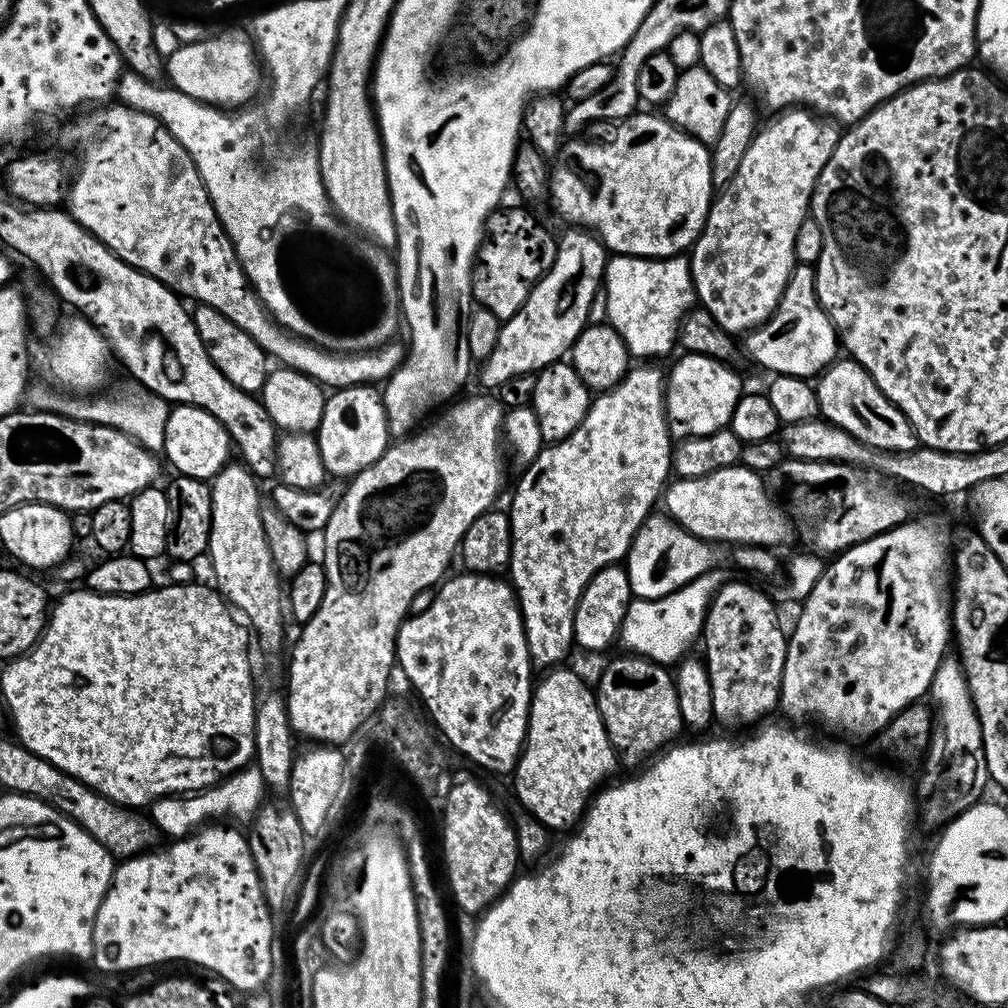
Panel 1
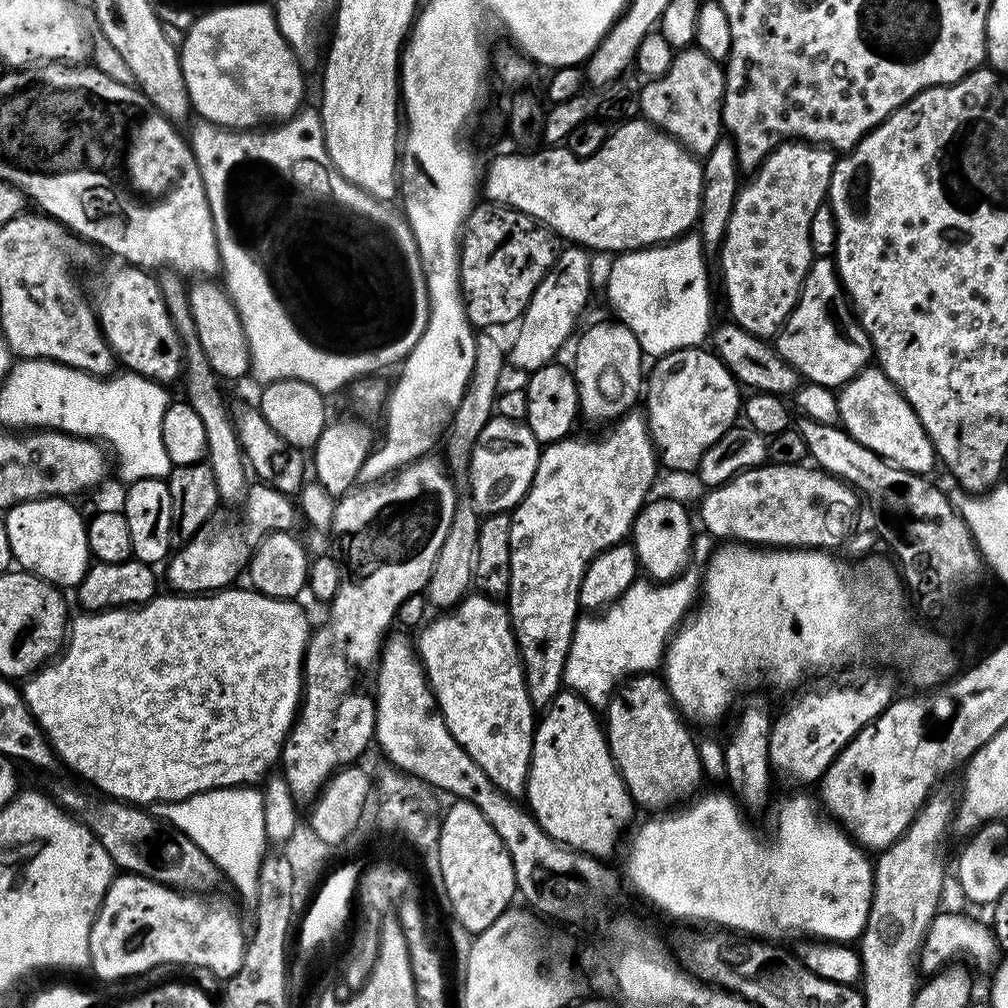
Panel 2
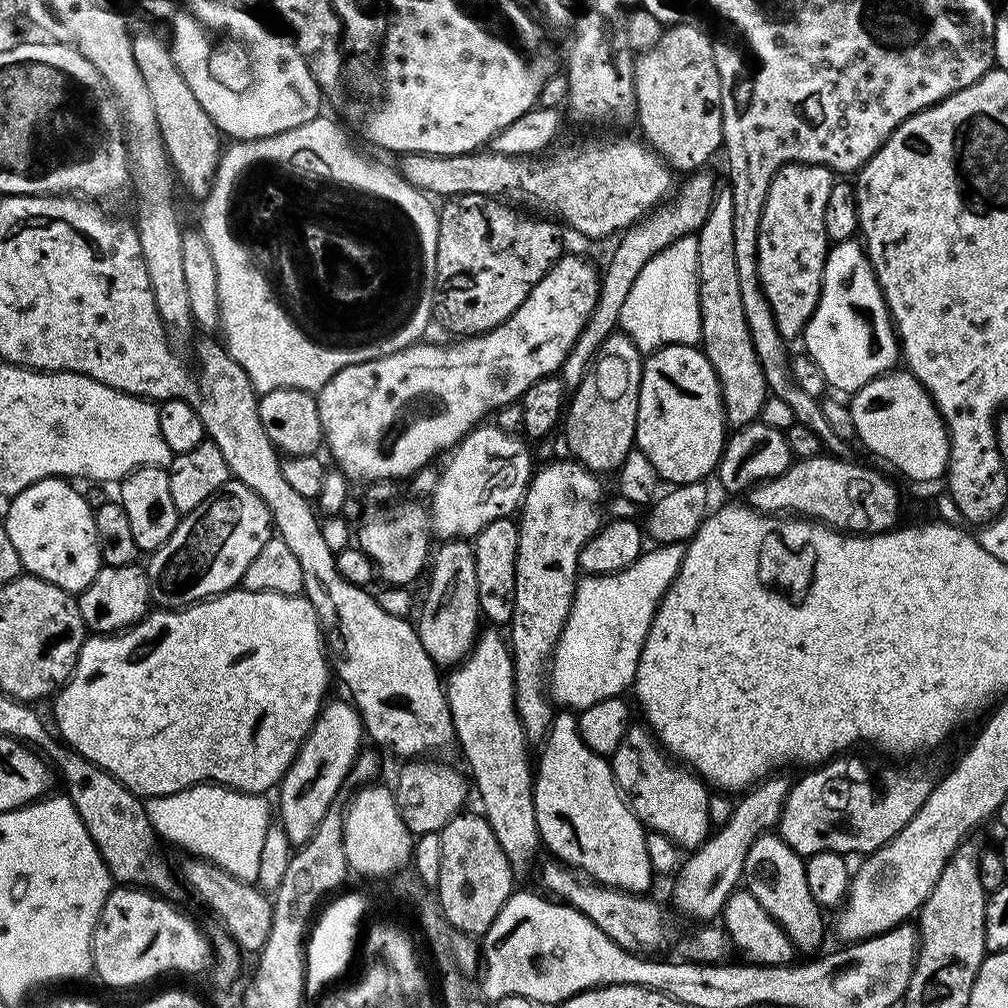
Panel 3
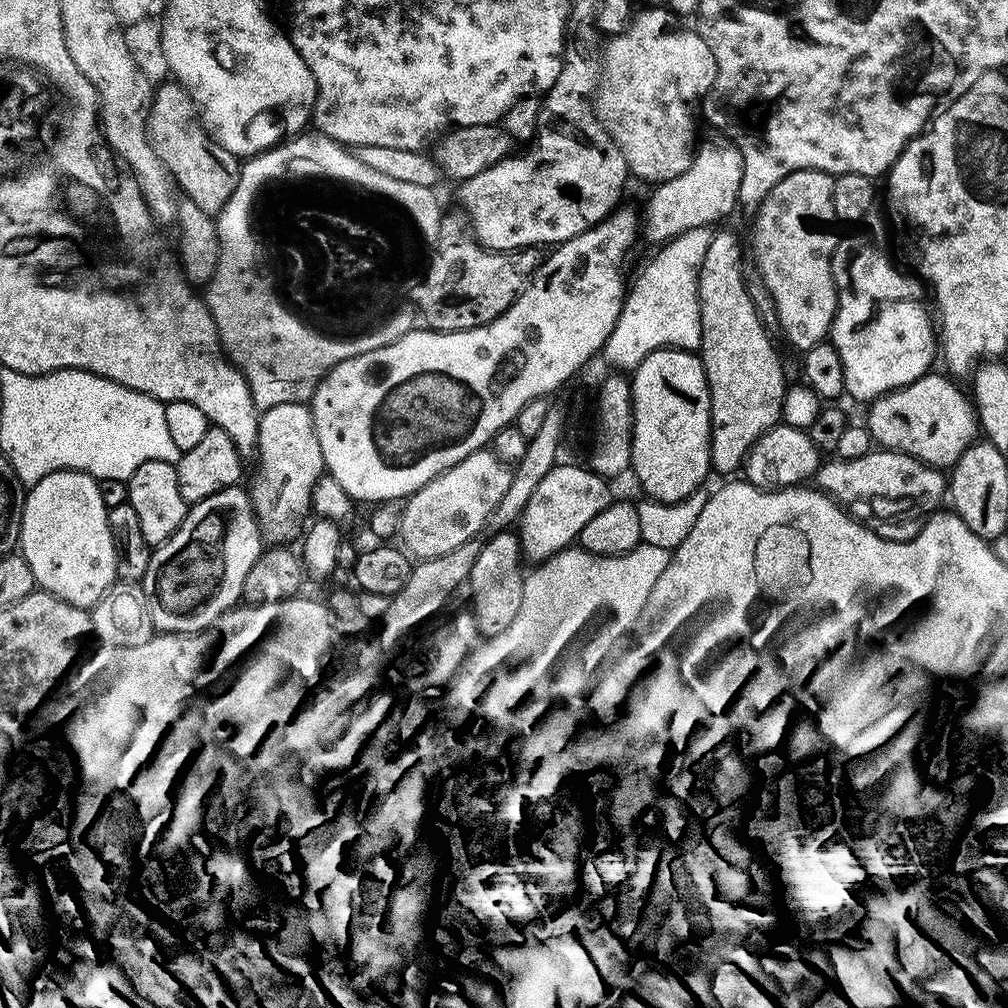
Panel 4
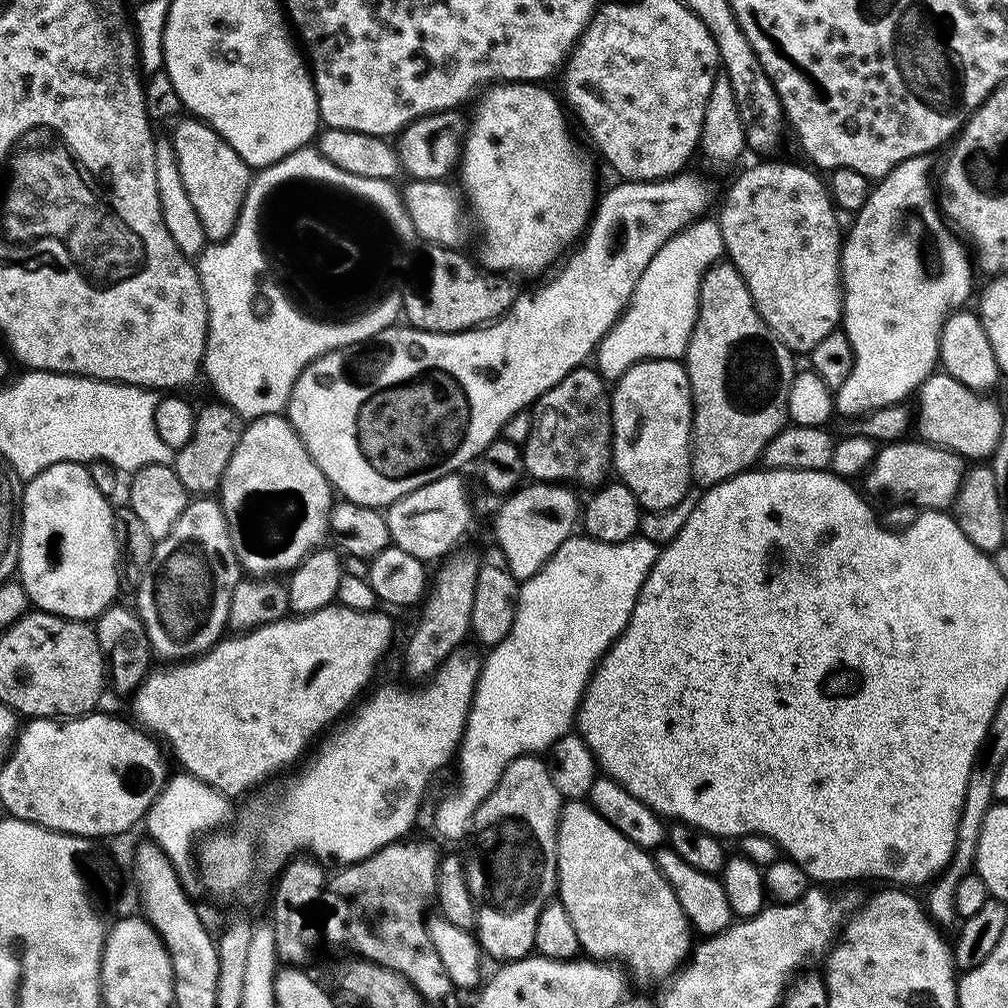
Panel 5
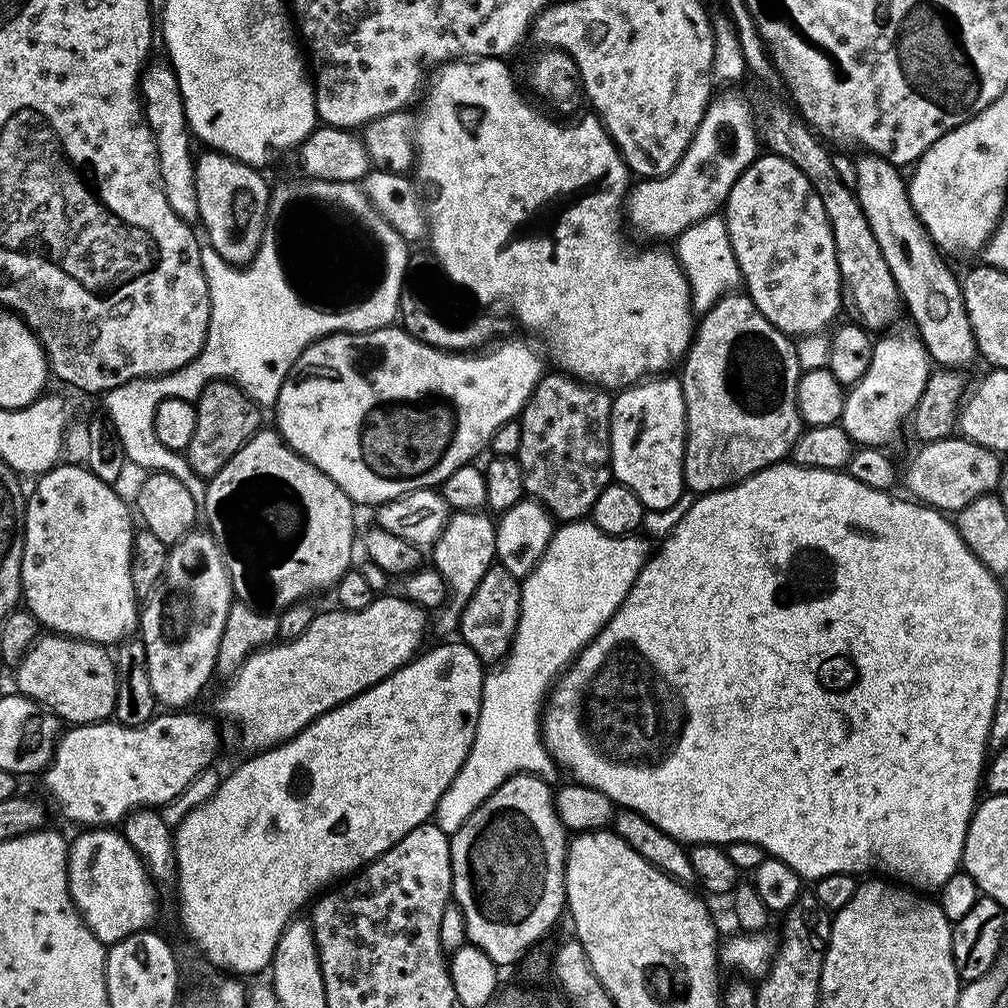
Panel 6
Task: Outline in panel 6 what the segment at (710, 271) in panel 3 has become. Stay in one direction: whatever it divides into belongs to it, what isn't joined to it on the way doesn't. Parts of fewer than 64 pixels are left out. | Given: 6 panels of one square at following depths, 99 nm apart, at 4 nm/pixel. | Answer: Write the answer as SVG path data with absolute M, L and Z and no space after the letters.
M728 294L716 301L708 312L703 313L698 327L695 329L692 343L689 344L686 355L683 357L684 373L678 376L682 386L682 394L686 402L686 438L684 439L684 486L689 493L707 494L717 492L719 488L731 488L739 484L747 476L768 468L772 464L787 461L792 454L792 447L798 442L802 431L800 412L796 408L796 387L802 375L800 367L800 353L793 337L772 325L762 313L752 305L747 295Z

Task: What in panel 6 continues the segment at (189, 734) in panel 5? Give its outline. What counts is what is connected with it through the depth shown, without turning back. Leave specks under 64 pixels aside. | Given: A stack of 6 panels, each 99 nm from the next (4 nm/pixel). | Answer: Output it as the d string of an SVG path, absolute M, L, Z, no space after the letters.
M380 594L373 599L370 606L366 606L366 610L358 610L357 612L346 612L343 610L335 610L336 612L320 612L316 614L309 624L309 628L293 640L287 642L273 642L255 652L246 658L246 662L239 670L234 673L227 681L228 684L216 696L216 712L220 716L225 716L228 720L233 720L240 727L240 740L246 747L252 748L248 750L263 750L265 748L275 748L276 745L291 740L293 736L307 726L313 724L322 714L326 714L331 708L336 708L340 704L344 704L347 700L352 700L360 692L365 692L368 688L373 688L378 682L385 680L390 674L394 674L401 666L407 664L421 651L420 643L424 640L424 631L429 631L430 620L424 617L425 609L411 601L404 599L400 594Z

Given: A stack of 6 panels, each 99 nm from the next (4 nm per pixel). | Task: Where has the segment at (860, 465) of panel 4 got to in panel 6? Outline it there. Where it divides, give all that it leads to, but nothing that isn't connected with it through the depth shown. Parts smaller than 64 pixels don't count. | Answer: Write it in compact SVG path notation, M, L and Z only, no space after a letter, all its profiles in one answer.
M953 434L945 440L930 440L919 445L920 449L902 468L902 484L908 487L907 495L937 512L955 514L962 511L974 498L997 491L1000 482L1001 457L988 448Z

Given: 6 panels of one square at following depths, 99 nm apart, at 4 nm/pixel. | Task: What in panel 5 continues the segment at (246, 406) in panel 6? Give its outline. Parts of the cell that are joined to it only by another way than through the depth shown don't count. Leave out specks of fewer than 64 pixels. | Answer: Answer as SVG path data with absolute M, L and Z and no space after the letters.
M227 403L208 404L196 413L194 434L186 446L178 449L174 456L174 469L178 481L188 494L196 498L208 498L219 489L222 478L226 474L226 466L230 466L230 458L238 446L246 427L245 421Z

